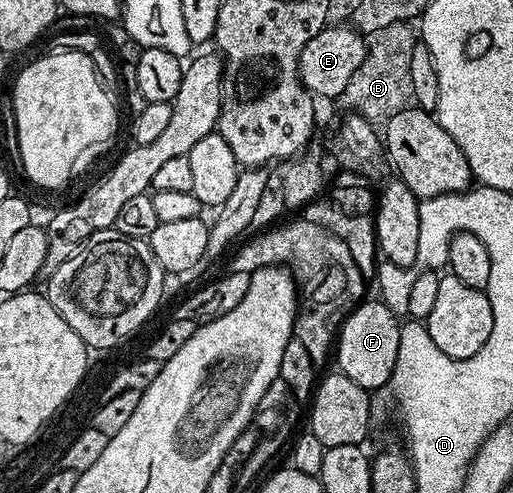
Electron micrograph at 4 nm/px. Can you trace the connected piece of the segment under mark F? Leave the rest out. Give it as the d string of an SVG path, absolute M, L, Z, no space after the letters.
M381 299L363 300L354 312L346 316L336 342L337 368L352 383L360 383L368 391L389 386L390 376L396 367L398 354L402 351L402 325L391 306Z

